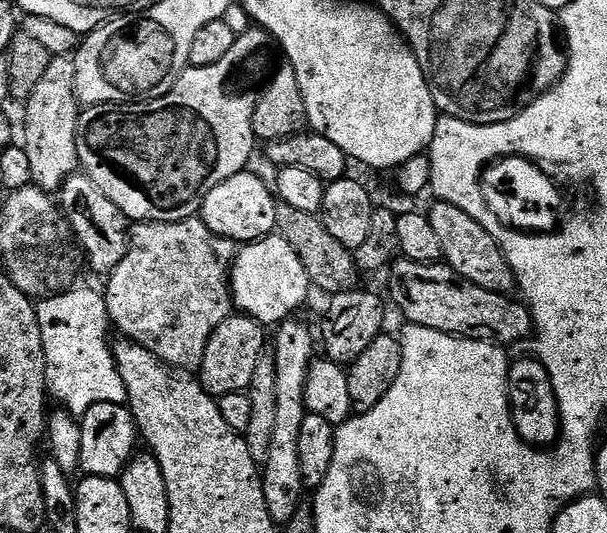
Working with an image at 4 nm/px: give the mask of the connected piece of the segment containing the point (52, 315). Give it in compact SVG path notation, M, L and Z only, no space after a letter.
M78 287L42 298L36 311L45 349L48 392L71 414L81 417L95 404L124 404L127 390L116 367L110 337L107 339L111 334L107 298L100 290Z

